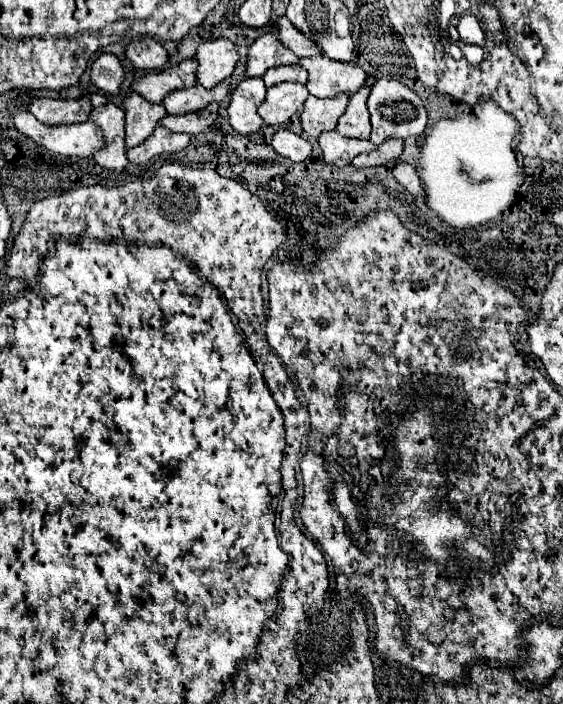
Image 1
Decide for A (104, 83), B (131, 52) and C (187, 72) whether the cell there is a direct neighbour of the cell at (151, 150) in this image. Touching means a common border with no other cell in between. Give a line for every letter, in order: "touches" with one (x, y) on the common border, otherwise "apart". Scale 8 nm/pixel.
A: apart
B: apart
C: apart

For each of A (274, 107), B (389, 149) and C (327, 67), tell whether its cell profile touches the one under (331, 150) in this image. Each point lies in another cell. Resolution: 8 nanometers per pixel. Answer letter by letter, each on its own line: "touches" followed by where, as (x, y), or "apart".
A: apart
B: touches (362, 153)
C: apart

